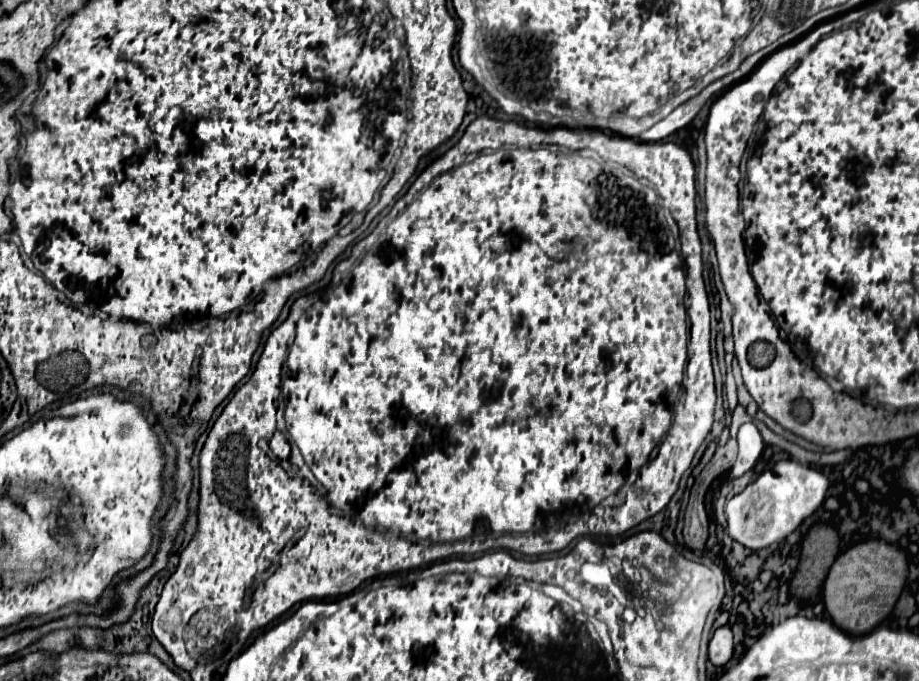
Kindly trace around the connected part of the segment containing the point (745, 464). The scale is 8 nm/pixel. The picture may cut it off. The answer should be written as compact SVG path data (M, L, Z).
M753 423L741 425L741 429L737 433L737 441L739 441L739 455L731 469L731 477L741 477L747 471L751 471L757 465L757 461L763 453L763 447L765 447L759 429Z

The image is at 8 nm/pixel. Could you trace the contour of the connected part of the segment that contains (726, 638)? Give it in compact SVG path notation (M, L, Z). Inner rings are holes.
M719 627L709 641L709 661L713 665L729 663L733 655L733 633L729 627Z

